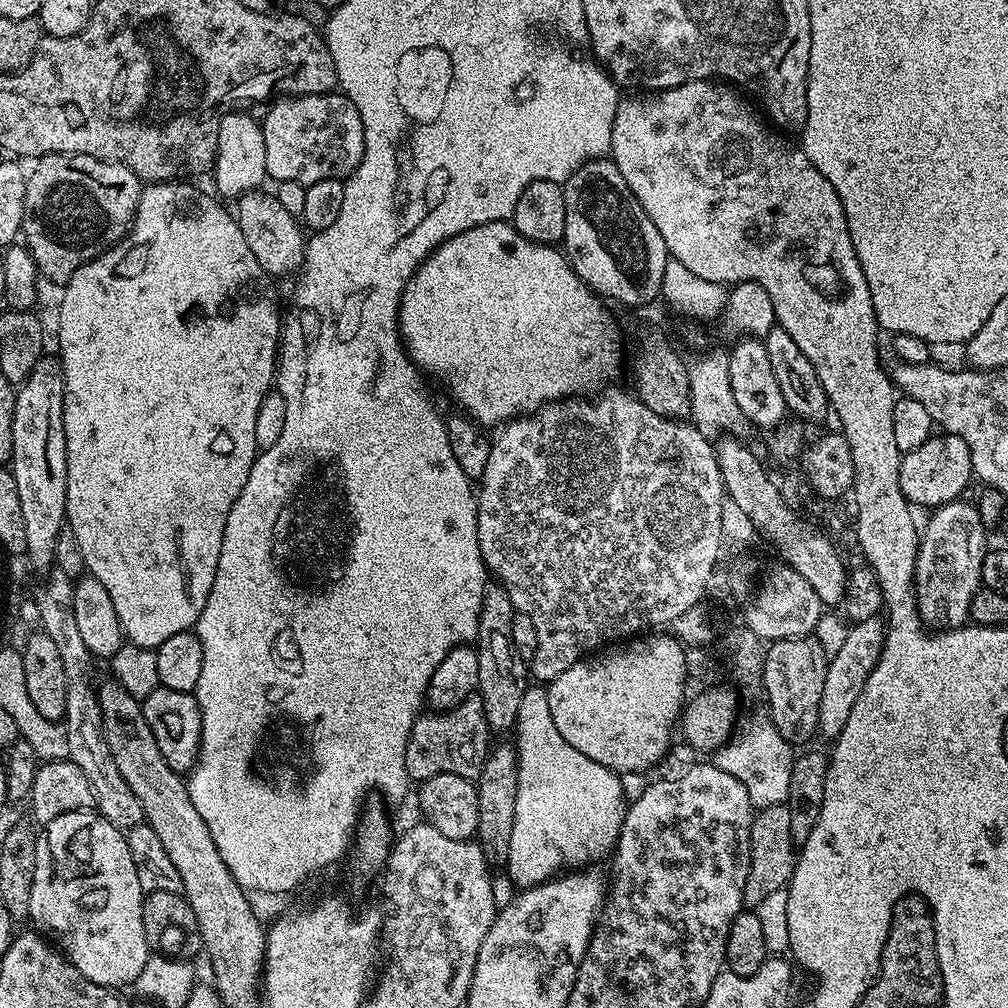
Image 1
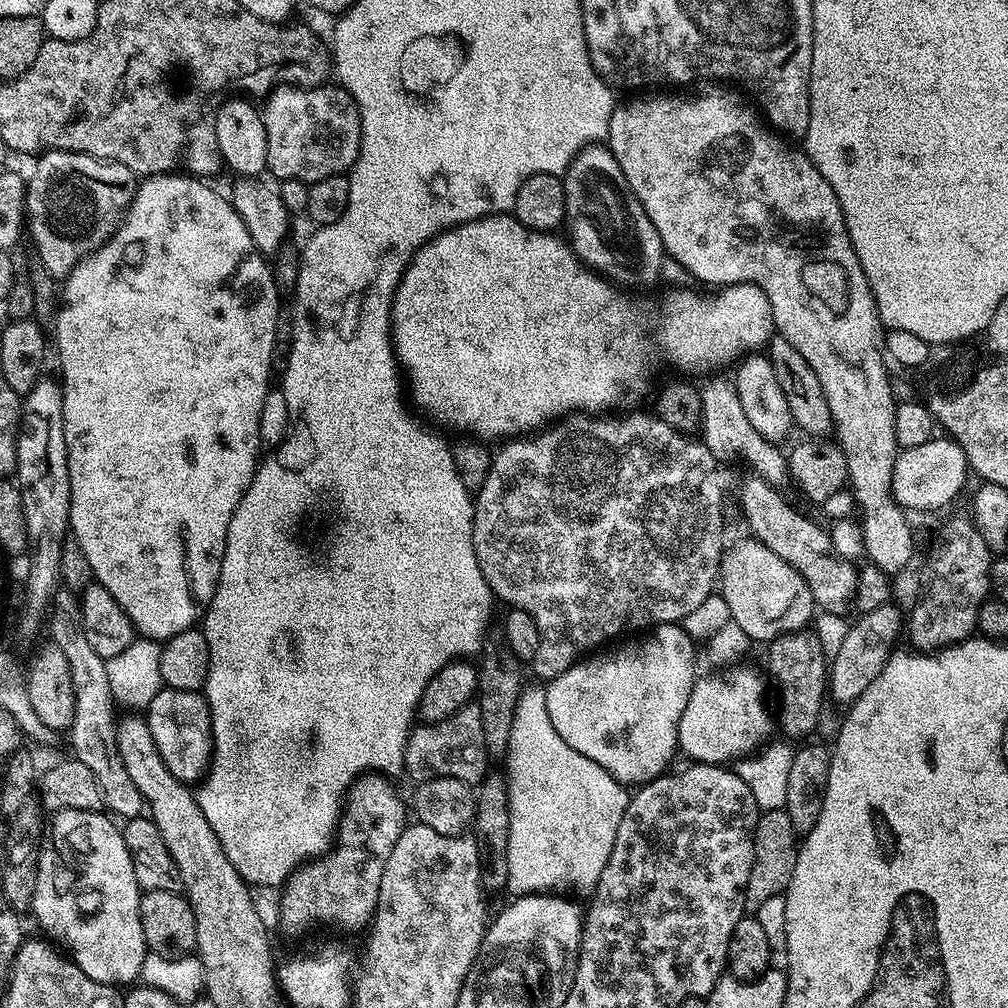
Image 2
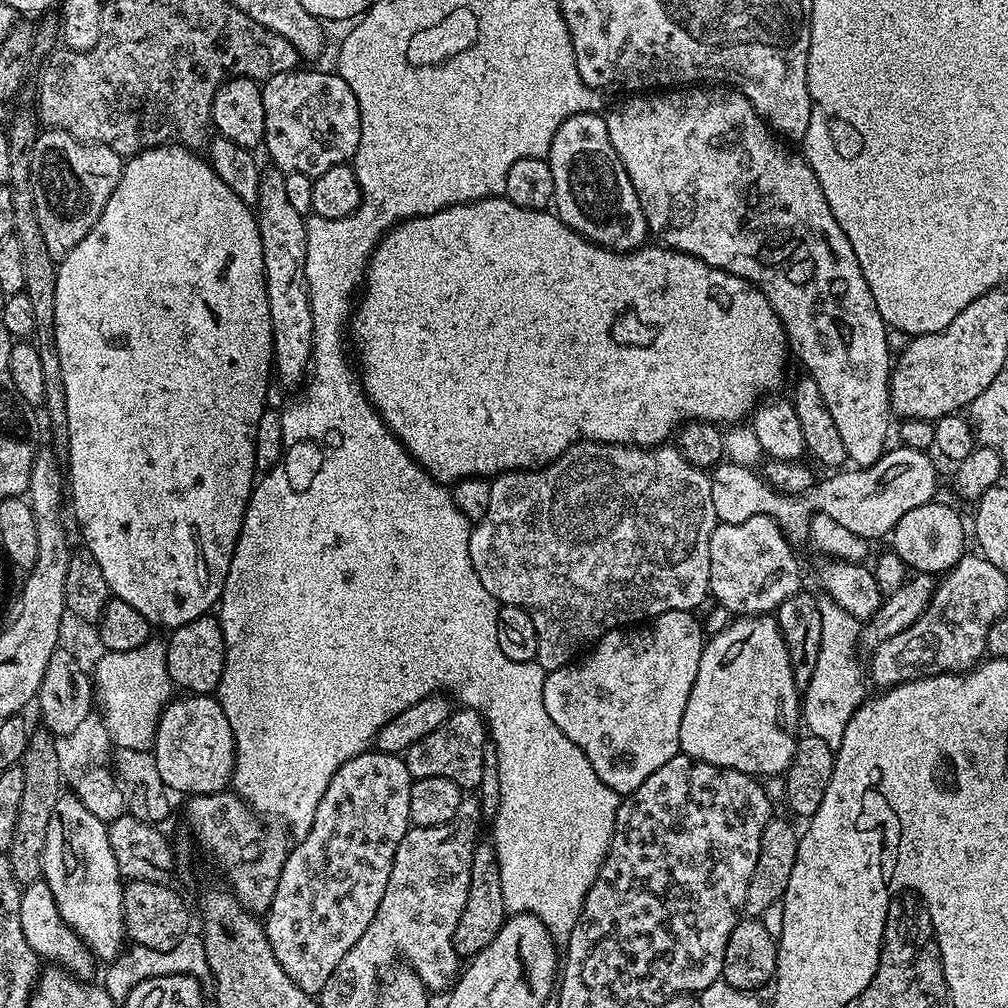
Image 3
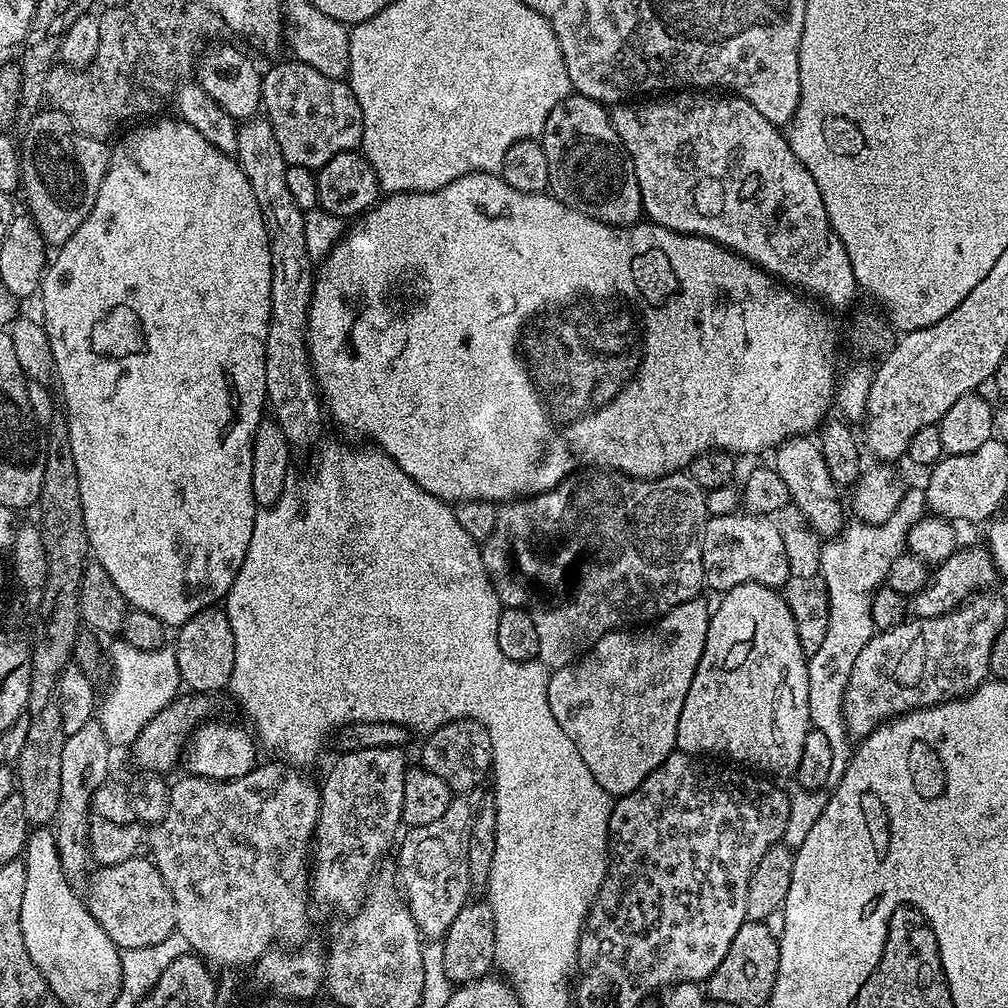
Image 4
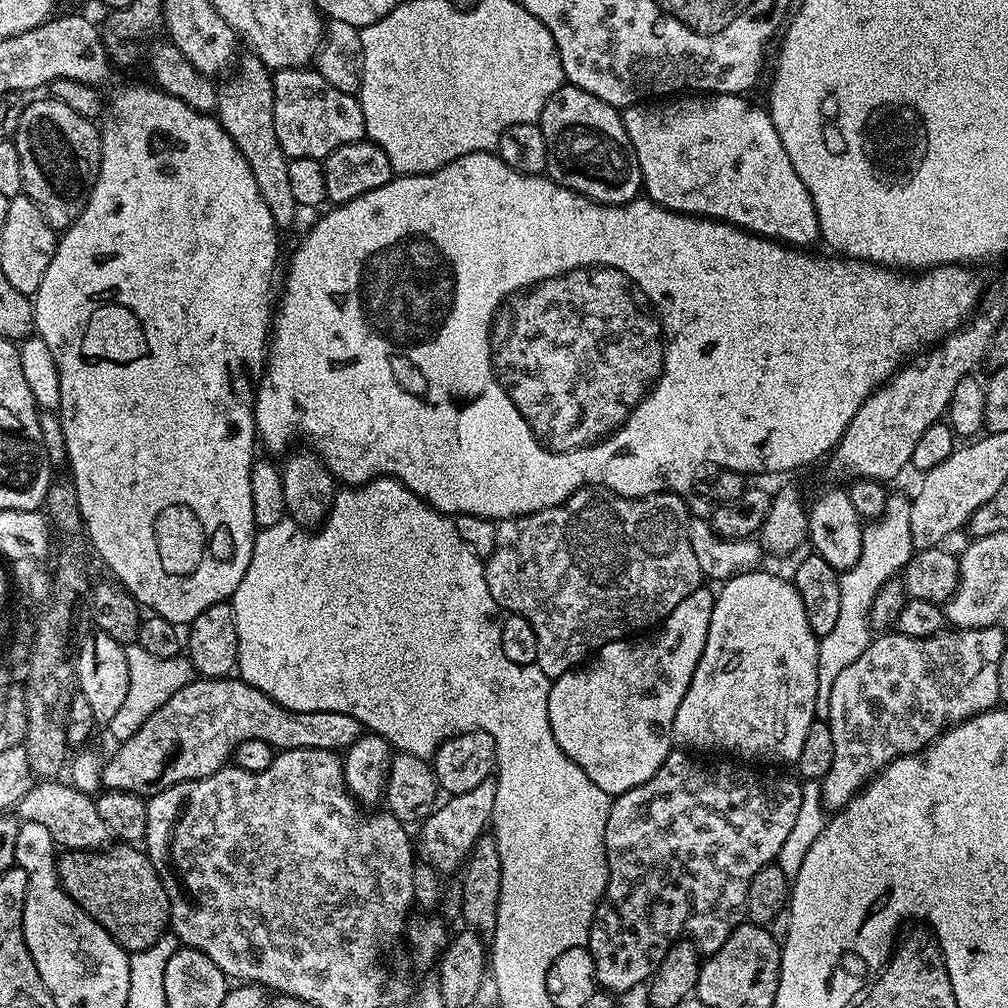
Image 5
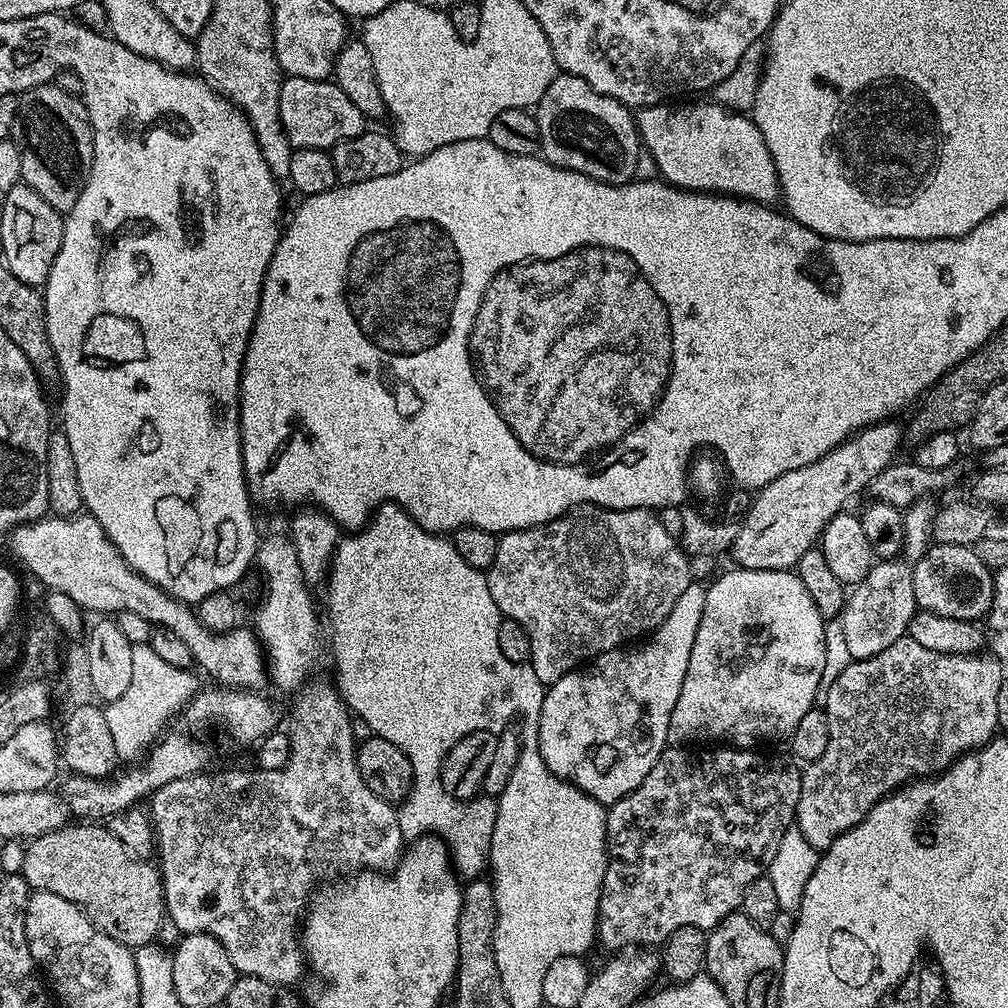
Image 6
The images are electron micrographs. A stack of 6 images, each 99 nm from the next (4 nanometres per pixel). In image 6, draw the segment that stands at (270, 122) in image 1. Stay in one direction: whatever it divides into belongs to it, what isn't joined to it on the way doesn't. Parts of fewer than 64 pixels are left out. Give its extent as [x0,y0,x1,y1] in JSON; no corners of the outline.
[280,75,366,150]

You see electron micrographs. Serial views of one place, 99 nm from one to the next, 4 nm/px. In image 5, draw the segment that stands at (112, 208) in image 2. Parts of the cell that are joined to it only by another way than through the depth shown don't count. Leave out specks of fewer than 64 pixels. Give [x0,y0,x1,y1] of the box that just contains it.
[14,99,100,230]

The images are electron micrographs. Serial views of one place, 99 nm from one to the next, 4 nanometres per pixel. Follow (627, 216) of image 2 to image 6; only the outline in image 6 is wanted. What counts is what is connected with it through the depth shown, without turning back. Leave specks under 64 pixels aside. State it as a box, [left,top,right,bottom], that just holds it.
[534,75,642,184]

